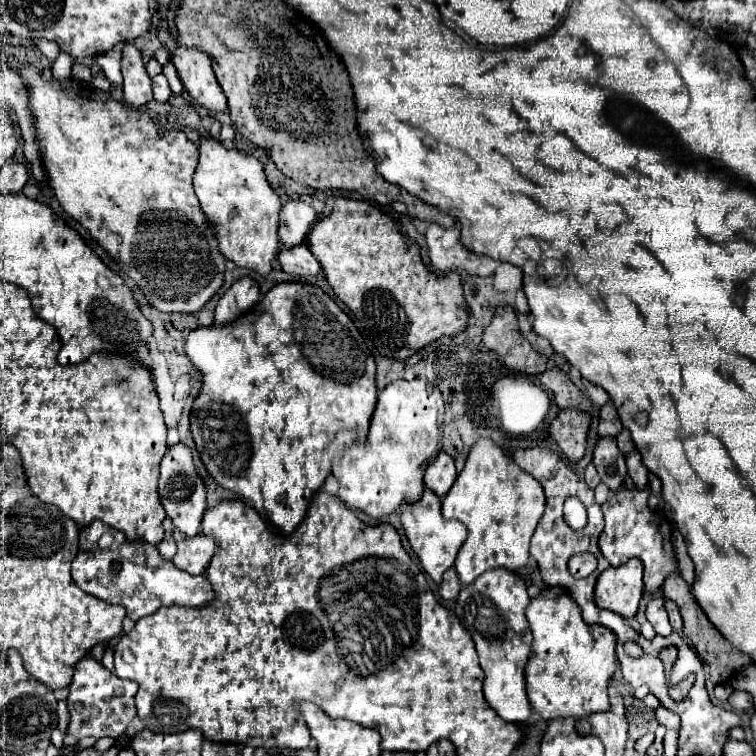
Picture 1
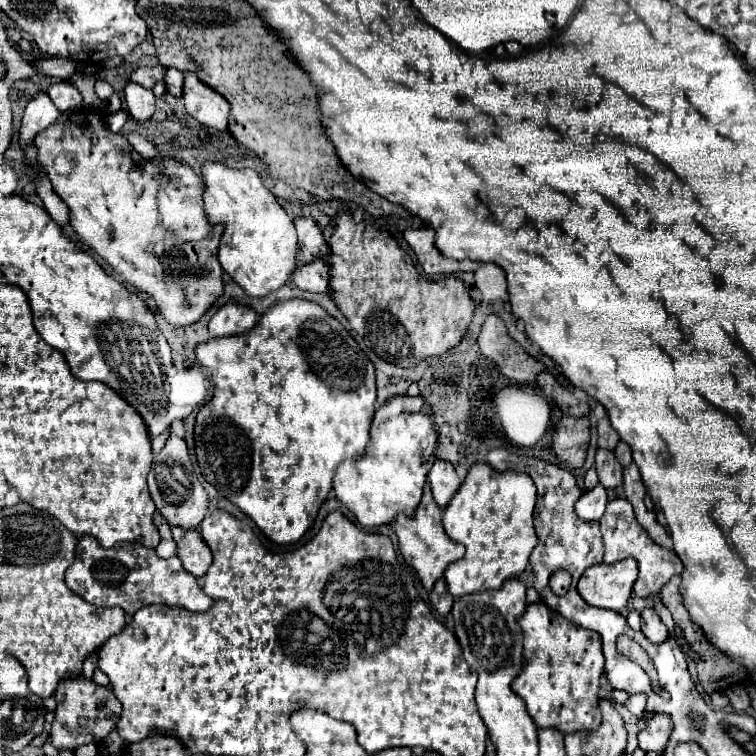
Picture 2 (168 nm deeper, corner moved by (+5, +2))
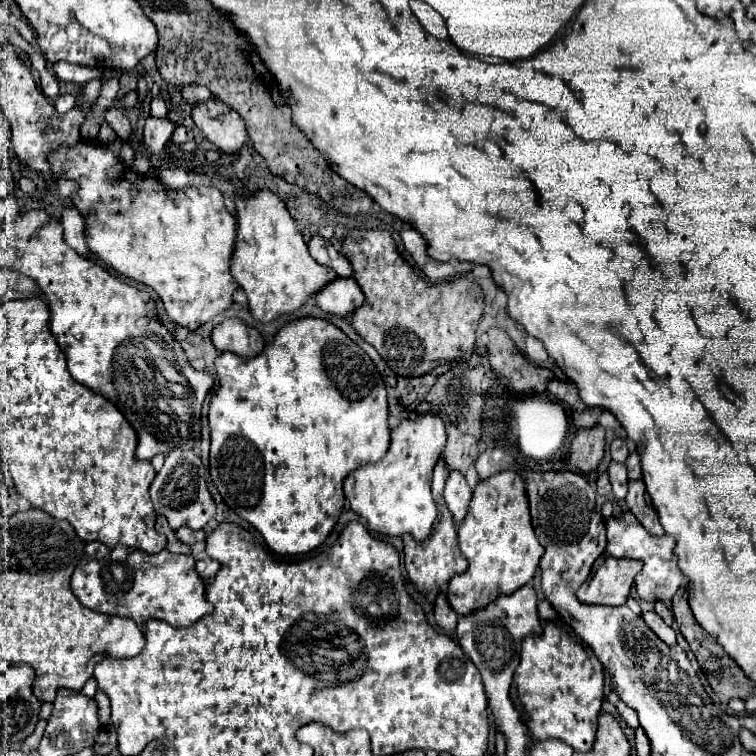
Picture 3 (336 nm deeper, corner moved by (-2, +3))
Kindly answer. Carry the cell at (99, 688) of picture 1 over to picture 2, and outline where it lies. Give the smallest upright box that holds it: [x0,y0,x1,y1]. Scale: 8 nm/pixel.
[50,675,122,749]

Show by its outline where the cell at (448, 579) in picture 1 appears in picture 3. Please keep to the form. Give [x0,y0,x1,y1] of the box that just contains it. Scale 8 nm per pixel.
[433,592,457,632]

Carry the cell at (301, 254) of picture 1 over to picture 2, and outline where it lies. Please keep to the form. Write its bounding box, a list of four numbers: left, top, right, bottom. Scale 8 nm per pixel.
[292,261,328,293]

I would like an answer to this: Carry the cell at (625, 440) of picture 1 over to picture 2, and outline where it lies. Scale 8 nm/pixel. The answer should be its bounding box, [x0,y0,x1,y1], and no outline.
[614,441,632,467]

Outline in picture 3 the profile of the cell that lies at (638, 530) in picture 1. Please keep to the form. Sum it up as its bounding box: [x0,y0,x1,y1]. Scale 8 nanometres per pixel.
[605,512,689,602]

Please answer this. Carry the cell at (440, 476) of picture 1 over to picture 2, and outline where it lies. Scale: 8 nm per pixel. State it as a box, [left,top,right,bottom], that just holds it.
[428,459,460,507]

